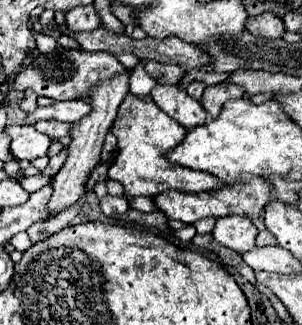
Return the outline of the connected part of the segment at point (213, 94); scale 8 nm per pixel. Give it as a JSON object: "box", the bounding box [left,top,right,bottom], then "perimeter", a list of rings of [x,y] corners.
{"box":[200,83,244,119],"perimeter":[[[218,83],[218,85],[206,87],[204,97],[202,97],[200,103],[208,111],[208,115],[212,119],[216,119],[216,115],[220,115],[220,111],[222,111],[222,107],[224,107],[226,101],[230,101],[230,99],[242,99],[242,97],[244,97],[244,89],[242,87]]]}

